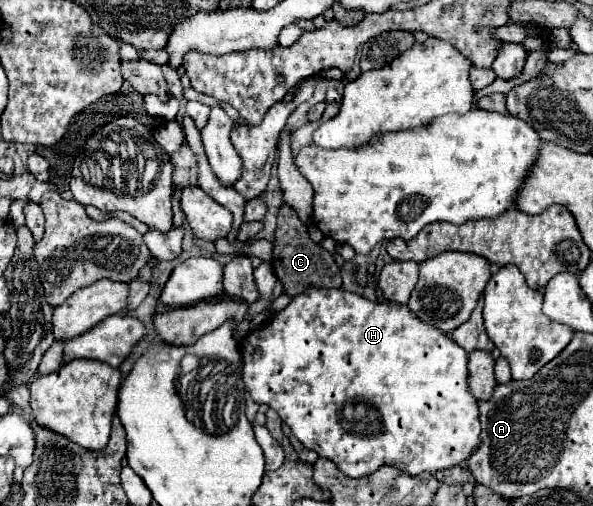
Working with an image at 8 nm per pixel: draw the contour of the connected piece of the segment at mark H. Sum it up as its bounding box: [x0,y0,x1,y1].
[241,287,479,477]

